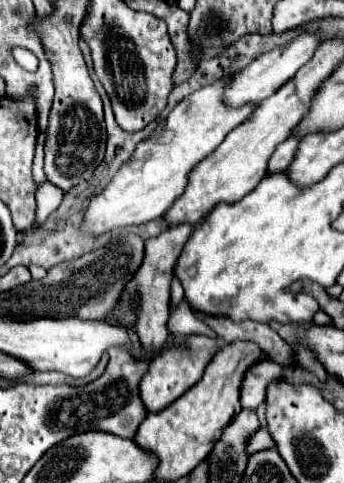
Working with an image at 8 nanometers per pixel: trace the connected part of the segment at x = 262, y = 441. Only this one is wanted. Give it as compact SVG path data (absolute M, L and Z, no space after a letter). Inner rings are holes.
M259 428L257 434L253 434L253 438L249 438L249 446L245 446L247 454L255 454L255 452L261 452L261 450L269 450L269 448L275 448L273 446L273 438L269 438L269 430Z

